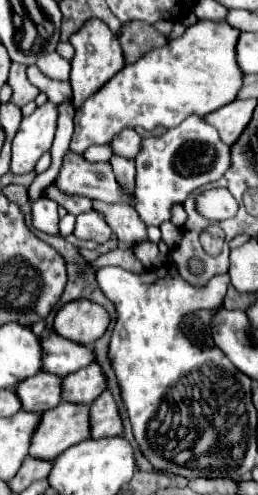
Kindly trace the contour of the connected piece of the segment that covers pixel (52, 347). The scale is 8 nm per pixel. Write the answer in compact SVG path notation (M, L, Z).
M57 333L41 339L43 345L43 371L51 371L55 375L69 375L81 367L87 367L95 361L95 349L63 339Z

